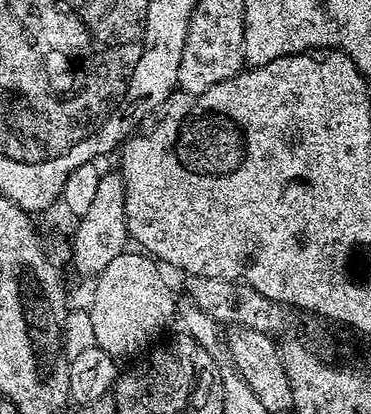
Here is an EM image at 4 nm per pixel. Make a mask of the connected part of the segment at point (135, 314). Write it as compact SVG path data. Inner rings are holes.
M126 251L107 263L107 267L95 279L95 289L88 311L94 328L96 345L107 351L112 357L124 359L145 348L169 323L177 313L175 299L166 279L159 268L160 264L148 254L141 251Z

